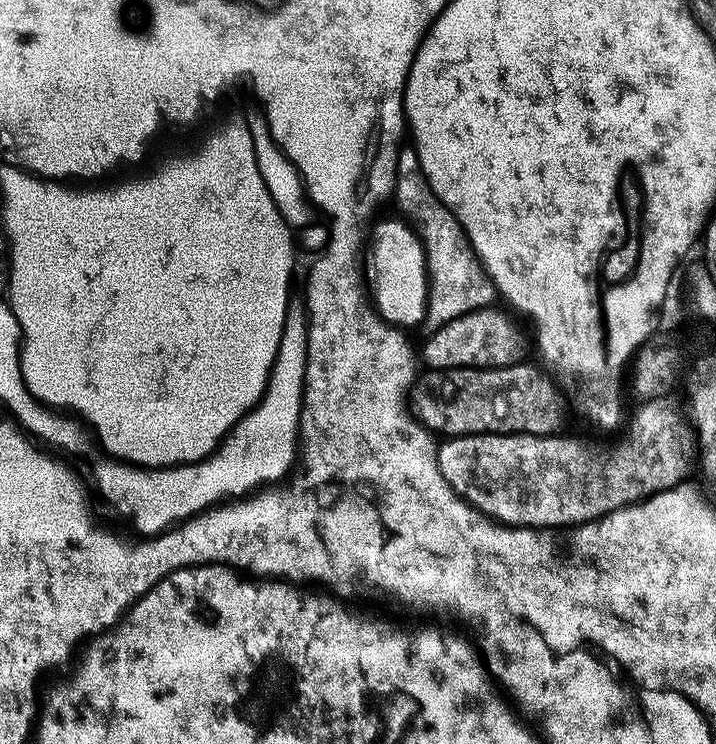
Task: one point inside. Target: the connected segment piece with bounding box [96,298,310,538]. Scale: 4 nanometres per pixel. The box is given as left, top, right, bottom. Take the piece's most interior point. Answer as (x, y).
(260, 449)

